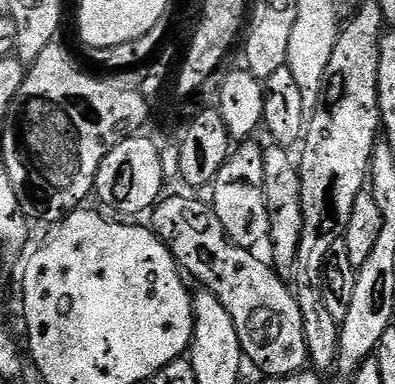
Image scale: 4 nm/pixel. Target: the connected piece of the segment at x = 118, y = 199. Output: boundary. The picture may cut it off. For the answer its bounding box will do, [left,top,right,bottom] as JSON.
[95,135,167,213]

